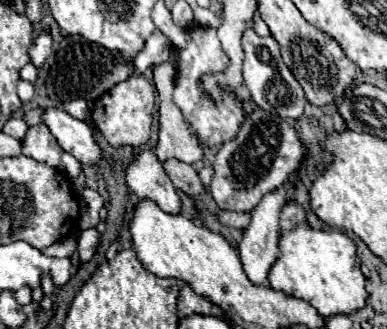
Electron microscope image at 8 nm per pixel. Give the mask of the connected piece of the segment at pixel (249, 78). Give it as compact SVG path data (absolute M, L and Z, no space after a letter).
M248 29L242 35L242 49L244 49L244 69L242 69L244 85L248 87L254 103L264 111L280 115L282 119L300 119L304 113L306 97L300 83L284 65L278 51L278 43L272 37L260 37L254 29Z

